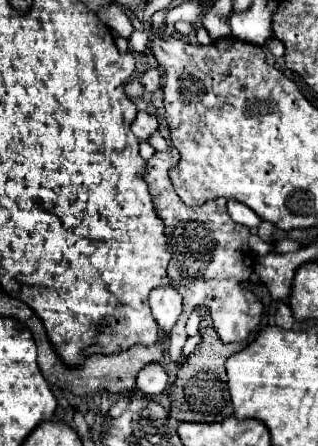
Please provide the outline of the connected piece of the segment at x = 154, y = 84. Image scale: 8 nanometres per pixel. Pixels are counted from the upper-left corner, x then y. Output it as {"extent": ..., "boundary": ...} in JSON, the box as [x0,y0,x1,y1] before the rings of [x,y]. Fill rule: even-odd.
{"extent":[141,69,161,93],"boundary":[[[149,69],[143,77],[141,77],[141,81],[143,81],[143,85],[145,85],[145,89],[149,91],[149,93],[155,93],[155,91],[159,91],[161,89],[161,73],[157,71],[157,69]]]}

